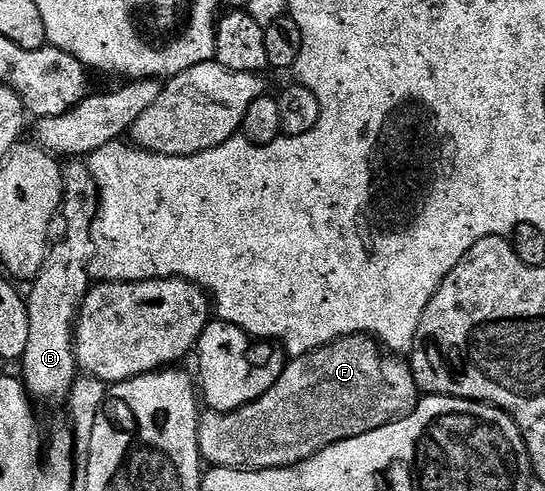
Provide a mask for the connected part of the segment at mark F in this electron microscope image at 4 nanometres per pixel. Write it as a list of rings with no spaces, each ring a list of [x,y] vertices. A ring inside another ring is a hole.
[[[366,334],[343,336],[340,340],[326,344],[326,346],[317,349],[315,352],[307,352],[304,356],[294,357],[284,367],[281,378],[277,378],[277,382],[273,382],[273,386],[269,386],[269,390],[265,390],[265,394],[261,394],[261,398],[257,398],[253,402],[249,402],[232,412],[204,411],[199,417],[199,454],[211,468],[232,468],[242,472],[256,472],[257,470],[269,470],[270,468],[288,468],[313,458],[313,454],[325,450],[325,446],[333,446],[345,438],[357,438],[357,434],[369,434],[369,430],[377,430],[381,426],[400,420],[418,406],[420,399],[419,387],[413,378],[413,370],[410,363],[406,359],[384,350],[378,340]]]

